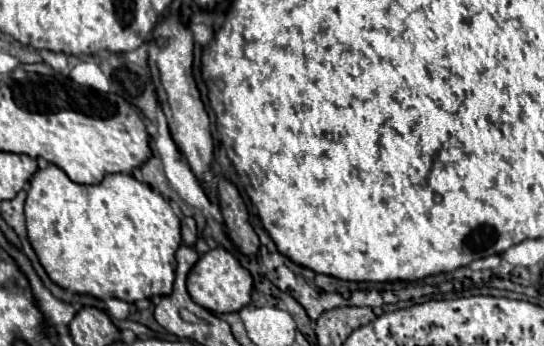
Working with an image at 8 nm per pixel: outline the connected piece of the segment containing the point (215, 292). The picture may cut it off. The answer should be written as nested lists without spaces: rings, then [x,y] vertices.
[[[213,248],[205,252],[197,264],[191,268],[187,274],[187,290],[199,306],[223,314],[223,312],[239,312],[243,306],[251,302],[251,288],[253,288],[253,278],[251,274],[239,264],[239,260],[227,252],[225,248]]]

